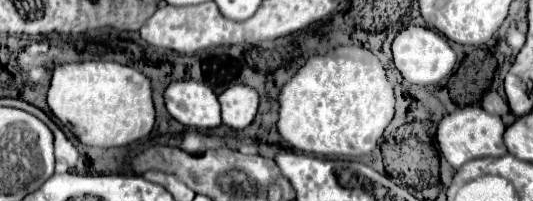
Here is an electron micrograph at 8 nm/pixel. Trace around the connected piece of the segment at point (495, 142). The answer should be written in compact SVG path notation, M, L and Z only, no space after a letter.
M466 105L456 109L454 113L444 115L436 125L436 141L442 157L454 167L462 167L466 161L478 159L478 157L502 157L506 155L506 145L502 141L504 135L504 123L498 115L486 113L480 105Z

